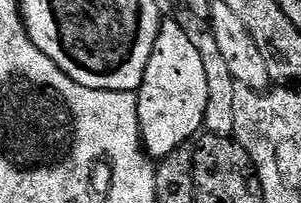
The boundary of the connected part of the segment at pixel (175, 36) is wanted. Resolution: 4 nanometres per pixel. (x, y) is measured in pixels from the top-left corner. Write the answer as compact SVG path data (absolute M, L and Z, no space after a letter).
M162 18L147 69L143 73L143 81L135 94L141 142L146 155L154 161L169 155L176 147L186 146L204 128L207 73L203 69L203 57L176 18Z

